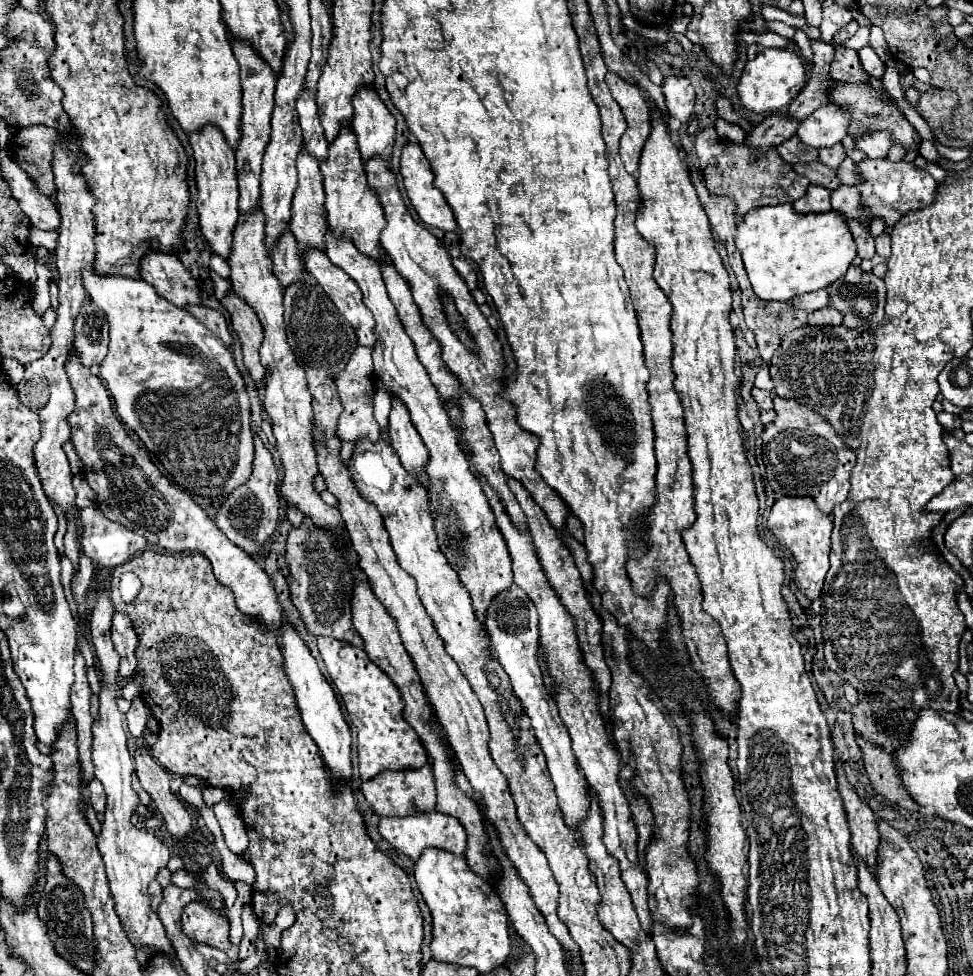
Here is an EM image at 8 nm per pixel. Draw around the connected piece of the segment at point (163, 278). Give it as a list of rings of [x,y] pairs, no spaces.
[[[149,250],[139,262],[141,278],[155,286],[155,290],[183,308],[185,304],[199,304],[199,284],[193,280],[191,272],[181,264],[175,252]]]

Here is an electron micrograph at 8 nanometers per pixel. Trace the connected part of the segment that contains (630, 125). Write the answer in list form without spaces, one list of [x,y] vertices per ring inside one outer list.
[[[607,72],[607,86],[623,110],[627,130],[621,136],[621,160],[629,174],[637,172],[641,148],[645,146],[651,132],[651,108],[645,102],[645,94],[637,84],[623,80],[621,76]]]

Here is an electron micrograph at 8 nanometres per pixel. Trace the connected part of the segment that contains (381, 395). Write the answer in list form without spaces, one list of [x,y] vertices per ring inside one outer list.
[[[379,388],[379,390],[375,392],[373,406],[375,406],[375,420],[379,422],[381,428],[385,428],[385,426],[387,426],[389,412],[391,412],[391,398],[389,398],[389,392],[387,392],[385,388]]]

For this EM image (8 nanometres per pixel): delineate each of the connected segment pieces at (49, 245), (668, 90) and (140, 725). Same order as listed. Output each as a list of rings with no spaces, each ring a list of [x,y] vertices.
[[[31,227],[29,234],[29,245],[36,247],[46,247],[46,249],[54,251],[57,247],[58,231],[43,231],[38,228]]]
[[[667,76],[663,82],[663,94],[665,94],[665,104],[669,110],[669,116],[689,122],[693,116],[693,106],[695,106],[695,90],[685,76]]]
[[[137,694],[131,702],[131,710],[127,712],[127,724],[129,724],[129,734],[133,738],[141,738],[143,730],[145,730],[145,722],[147,722],[147,714],[149,714],[149,706],[145,704],[143,696]]]

